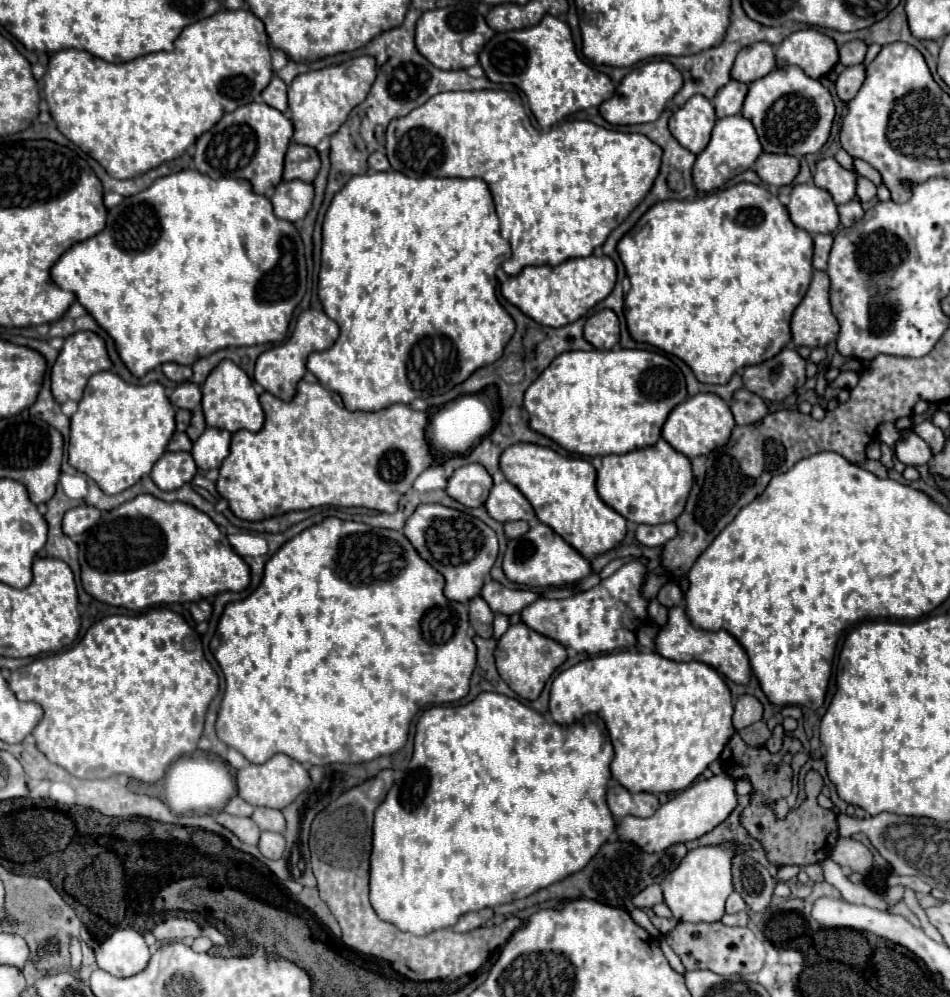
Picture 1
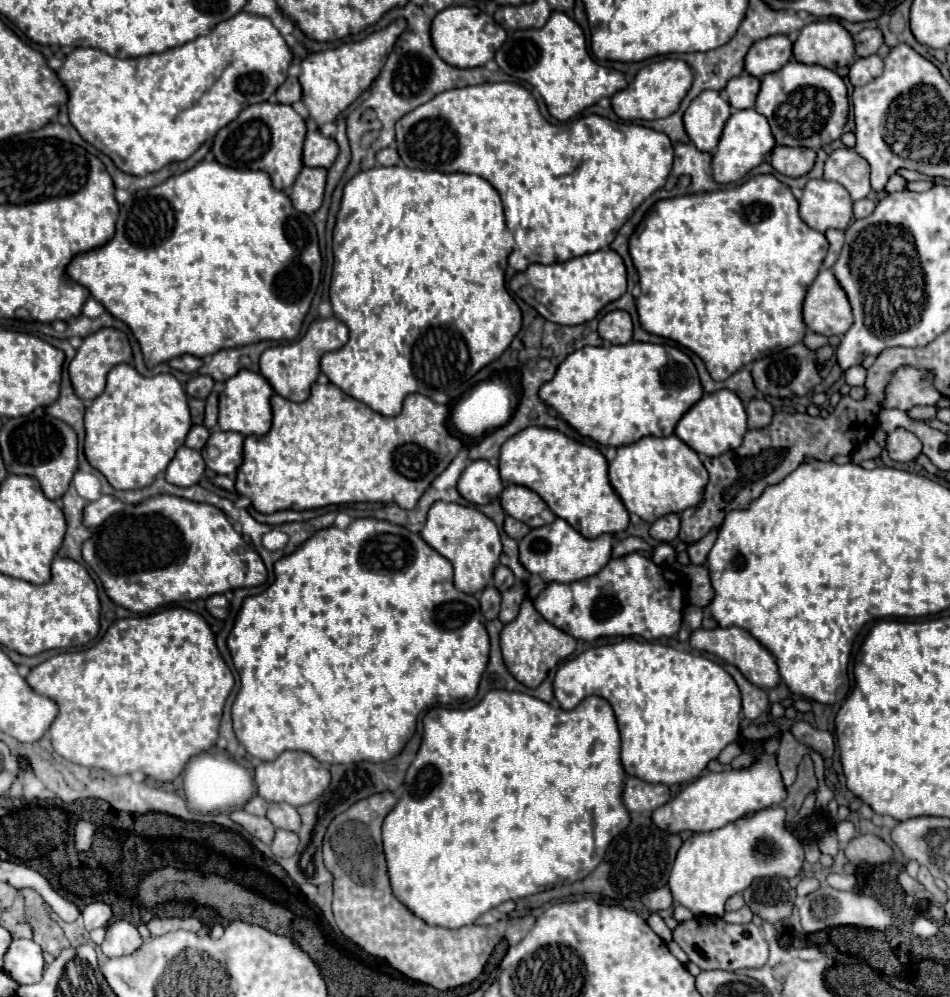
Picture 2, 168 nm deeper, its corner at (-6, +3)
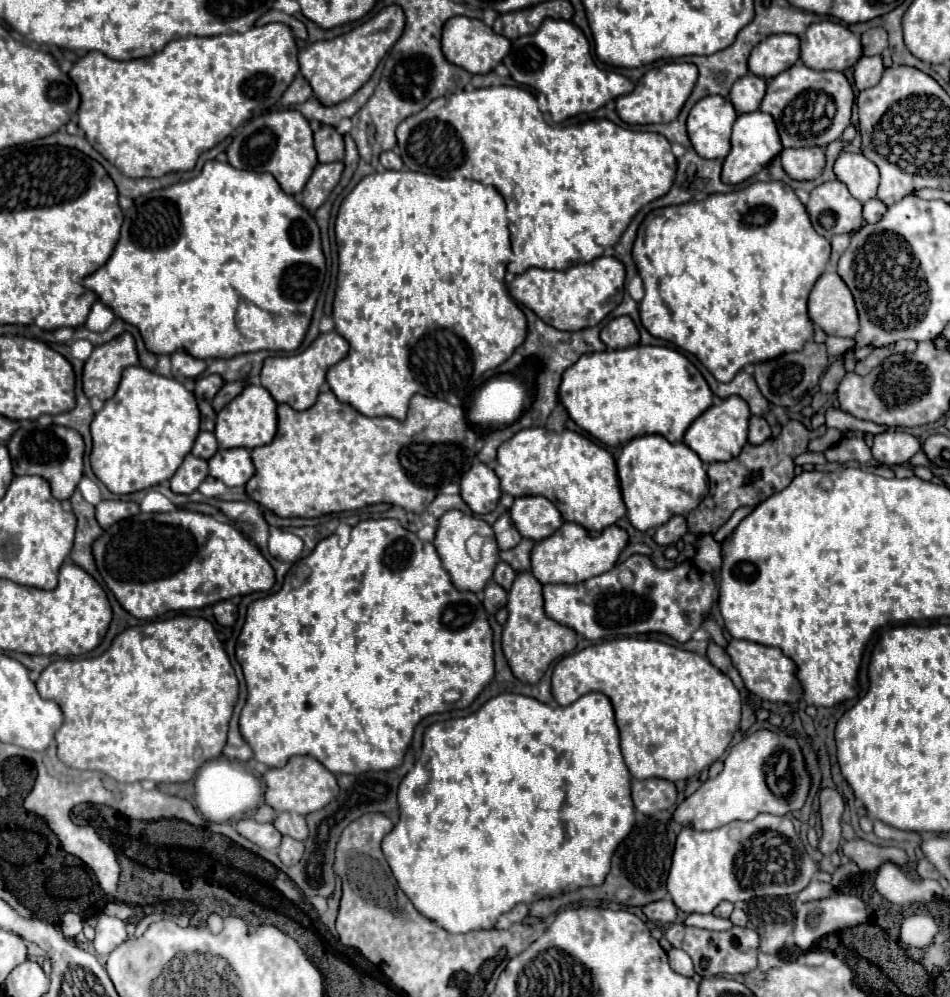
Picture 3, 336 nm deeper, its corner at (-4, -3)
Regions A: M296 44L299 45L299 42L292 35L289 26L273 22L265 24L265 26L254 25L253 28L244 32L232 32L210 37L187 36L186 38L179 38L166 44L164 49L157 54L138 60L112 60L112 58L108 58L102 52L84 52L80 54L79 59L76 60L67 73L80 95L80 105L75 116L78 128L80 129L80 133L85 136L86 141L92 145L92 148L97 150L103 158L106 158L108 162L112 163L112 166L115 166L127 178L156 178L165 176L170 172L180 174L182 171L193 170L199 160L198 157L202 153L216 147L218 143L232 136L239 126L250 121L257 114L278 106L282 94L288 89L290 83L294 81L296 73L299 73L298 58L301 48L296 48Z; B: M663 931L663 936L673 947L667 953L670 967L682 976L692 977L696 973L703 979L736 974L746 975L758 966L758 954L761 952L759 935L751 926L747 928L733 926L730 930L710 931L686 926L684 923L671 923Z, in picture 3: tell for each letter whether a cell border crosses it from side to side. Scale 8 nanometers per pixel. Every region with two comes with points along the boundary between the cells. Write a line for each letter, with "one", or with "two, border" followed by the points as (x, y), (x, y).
A: one
B: two, border (673, 948), (681, 949), (689, 957), (695, 972)

